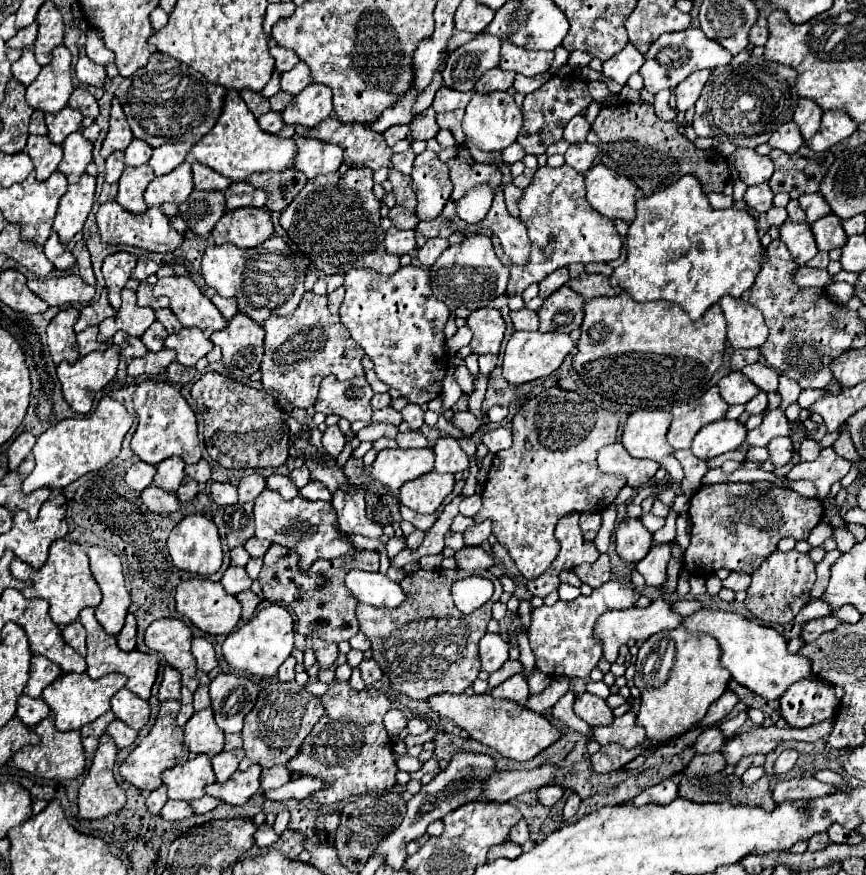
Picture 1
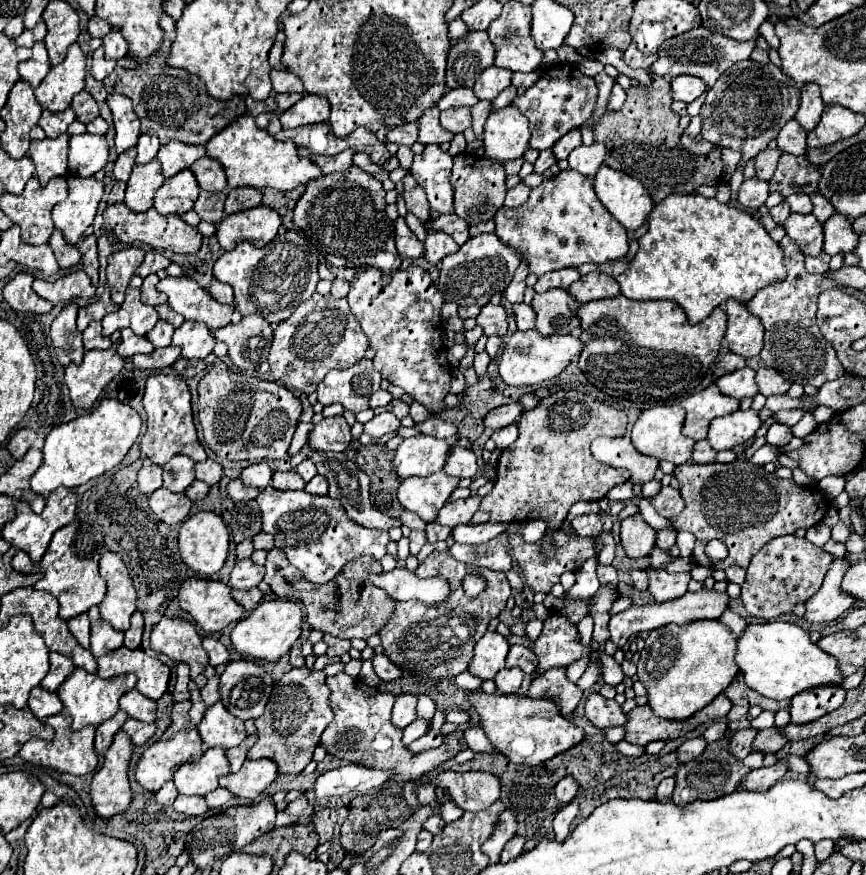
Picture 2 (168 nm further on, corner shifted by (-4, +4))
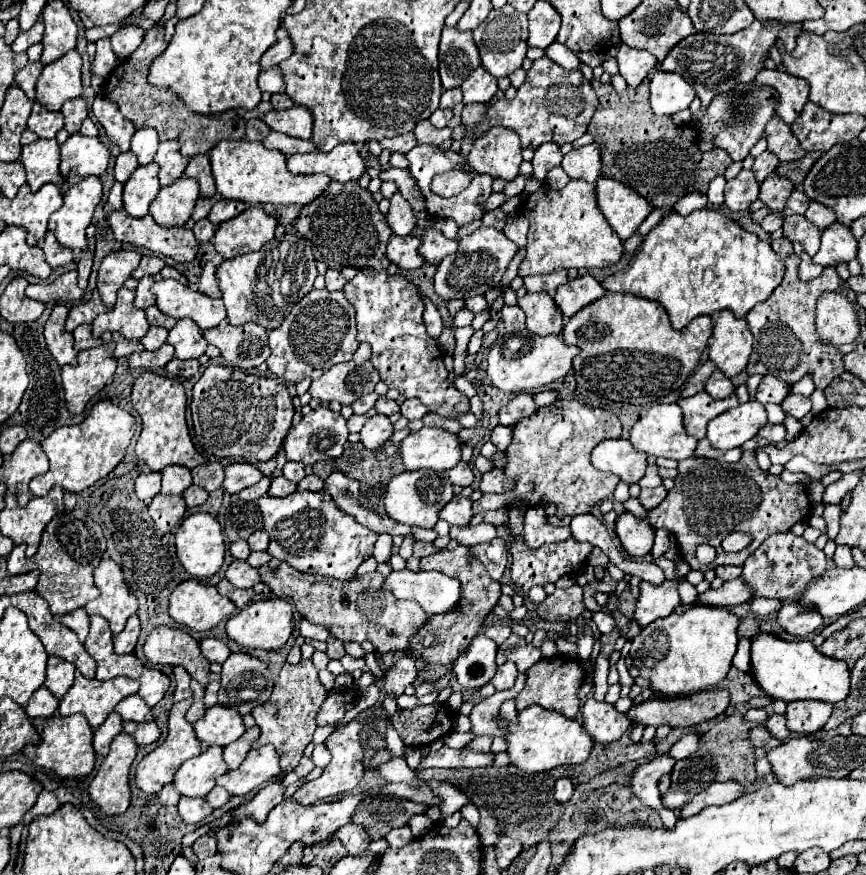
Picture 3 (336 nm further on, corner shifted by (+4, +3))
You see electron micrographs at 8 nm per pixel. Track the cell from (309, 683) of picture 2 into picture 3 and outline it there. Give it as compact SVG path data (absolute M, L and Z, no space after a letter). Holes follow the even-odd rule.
M302 659L296 665L284 663L270 699L252 711L252 717L260 727L260 737L252 743L252 749L260 749L266 743L274 745L276 753L280 755L280 767L284 771L292 771L300 763L304 747L312 741L312 733L316 731L314 717L326 695L328 691L320 683L318 671L310 659Z

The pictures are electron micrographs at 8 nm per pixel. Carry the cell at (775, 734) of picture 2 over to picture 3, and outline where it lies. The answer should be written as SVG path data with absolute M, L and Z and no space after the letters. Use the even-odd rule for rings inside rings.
M772 715L772 717L766 721L766 729L768 729L776 739L780 739L780 741L784 741L784 739L790 737L790 731L788 731L788 727L786 727L784 715Z

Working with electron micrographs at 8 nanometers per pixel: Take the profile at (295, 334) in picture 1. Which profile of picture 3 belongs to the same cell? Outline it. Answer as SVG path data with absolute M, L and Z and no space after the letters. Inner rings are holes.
M312 289L284 319L284 323L270 331L268 369L286 383L300 383L302 379L318 379L324 371L340 361L350 361L358 347L356 321L352 305L342 291L330 293L326 289Z

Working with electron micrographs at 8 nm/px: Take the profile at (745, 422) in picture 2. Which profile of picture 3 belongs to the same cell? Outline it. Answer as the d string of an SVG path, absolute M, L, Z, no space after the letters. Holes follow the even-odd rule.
M748 401L712 419L708 423L706 437L714 449L726 451L744 445L748 439L752 439L758 433L758 429L764 423L766 423L764 405L758 401Z

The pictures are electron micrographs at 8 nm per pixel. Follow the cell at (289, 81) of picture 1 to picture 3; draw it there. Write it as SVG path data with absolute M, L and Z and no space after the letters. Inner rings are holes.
M272 67L268 71L262 71L258 77L258 87L268 93L282 93L284 91L284 81L280 75L278 67Z

